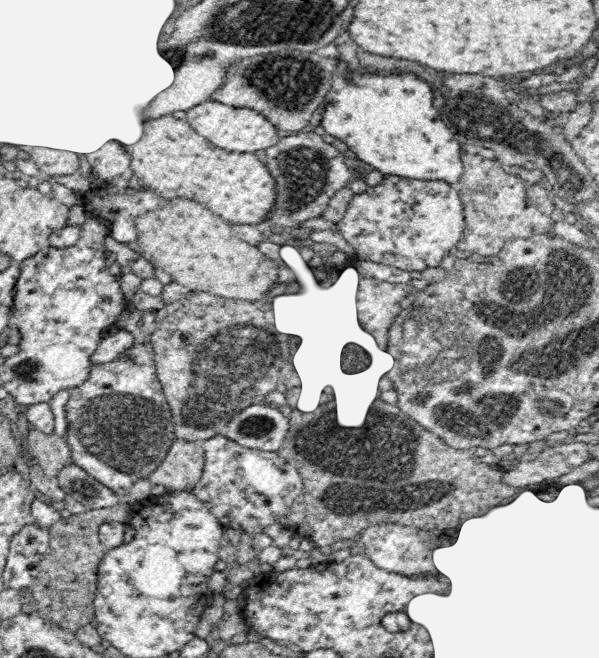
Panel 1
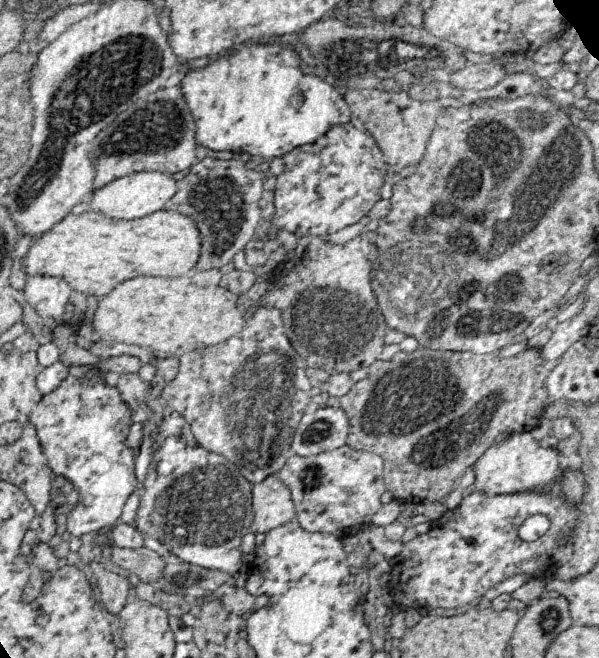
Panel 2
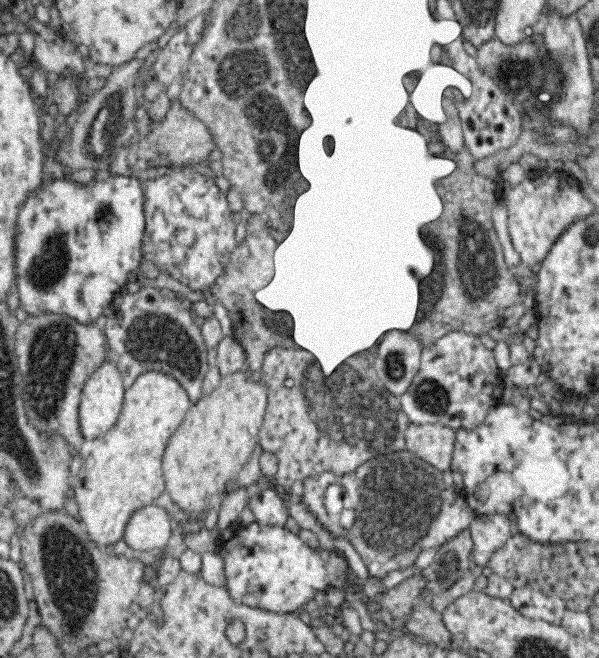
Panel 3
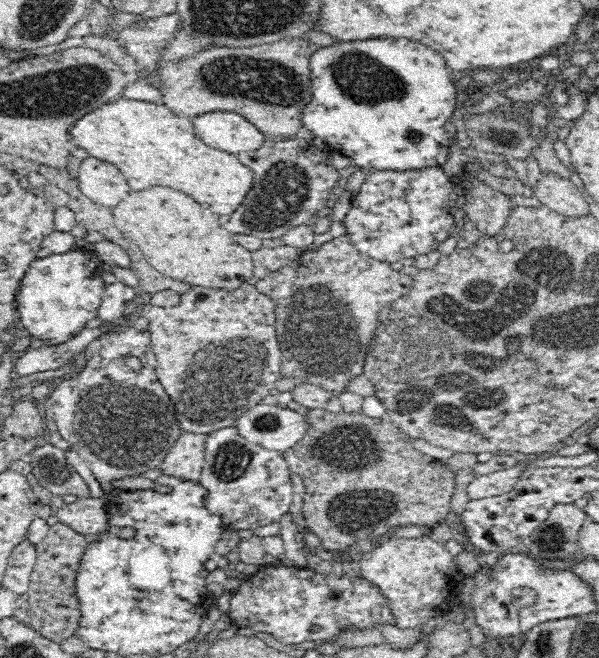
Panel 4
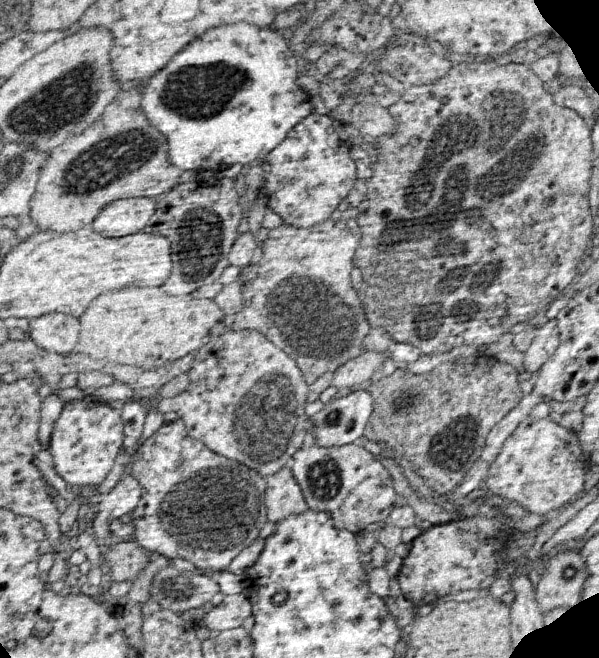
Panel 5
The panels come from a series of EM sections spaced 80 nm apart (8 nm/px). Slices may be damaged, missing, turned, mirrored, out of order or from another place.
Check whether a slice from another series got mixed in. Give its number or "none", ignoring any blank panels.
none

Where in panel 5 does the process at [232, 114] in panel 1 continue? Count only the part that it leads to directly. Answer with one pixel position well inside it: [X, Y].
[126, 216]

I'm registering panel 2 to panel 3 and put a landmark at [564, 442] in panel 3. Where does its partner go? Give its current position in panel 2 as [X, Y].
[342, 614]

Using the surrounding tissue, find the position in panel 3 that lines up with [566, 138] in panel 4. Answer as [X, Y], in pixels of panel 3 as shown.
[107, 64]

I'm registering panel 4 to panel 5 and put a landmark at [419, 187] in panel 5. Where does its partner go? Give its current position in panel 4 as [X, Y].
[480, 286]

